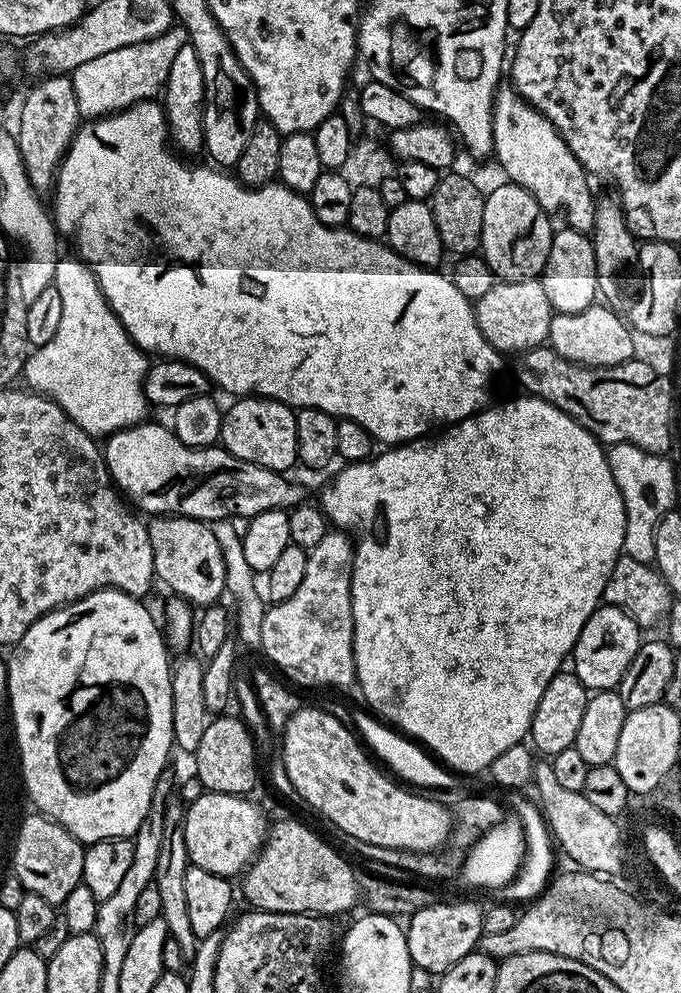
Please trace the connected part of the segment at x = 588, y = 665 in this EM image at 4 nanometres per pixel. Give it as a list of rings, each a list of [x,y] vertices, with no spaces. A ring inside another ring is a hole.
[[[596,608],[594,614],[590,614],[586,626],[582,626],[582,634],[578,634],[578,642],[572,650],[570,660],[571,663],[576,663],[576,677],[589,690],[615,689],[622,674],[626,674],[626,666],[634,662],[634,654],[638,654],[641,643],[642,629],[634,617],[623,612],[621,608]]]

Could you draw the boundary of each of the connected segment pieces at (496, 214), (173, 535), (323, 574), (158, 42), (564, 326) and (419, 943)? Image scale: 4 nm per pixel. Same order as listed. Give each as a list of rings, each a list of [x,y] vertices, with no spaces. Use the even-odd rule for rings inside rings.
[[[511,182],[503,183],[485,195],[479,251],[501,281],[526,282],[537,279],[543,273],[550,254],[553,221],[526,189]]]
[[[179,514],[169,515],[167,518],[152,518],[147,521],[148,533],[150,534],[150,550],[154,550],[154,570],[156,571],[155,579],[160,580],[165,584],[166,587],[172,591],[173,597],[181,600],[188,601],[193,606],[207,606],[210,604],[217,603],[223,597],[226,592],[226,564],[222,562],[222,550],[218,547],[218,538],[214,538],[211,527],[203,520],[194,520],[190,516],[182,516]]]
[[[329,530],[318,546],[308,549],[306,574],[298,590],[290,598],[277,600],[262,618],[260,648],[280,668],[309,680],[312,684],[329,684],[332,688],[348,688],[356,684],[354,666],[354,614],[352,613],[352,554],[354,545],[347,532]]]
[[[173,26],[158,38],[150,38],[141,44],[102,54],[102,58],[82,62],[82,66],[78,66],[70,74],[74,94],[78,94],[78,110],[81,117],[103,118],[121,112],[131,104],[153,99],[168,81],[170,65],[184,43],[186,33],[183,27]]]
[[[603,303],[592,304],[578,314],[556,312],[550,322],[550,334],[547,343],[562,358],[586,368],[609,368],[633,359],[637,355],[633,329],[626,323],[625,317],[611,312]]]
[[[452,900],[449,904],[435,902],[426,906],[425,909],[414,913],[406,924],[406,935],[408,937],[408,949],[413,965],[424,972],[436,972],[443,974],[450,970],[462,958],[466,958],[470,953],[477,951],[480,937],[484,935],[484,913],[483,907],[479,908],[472,900]]]

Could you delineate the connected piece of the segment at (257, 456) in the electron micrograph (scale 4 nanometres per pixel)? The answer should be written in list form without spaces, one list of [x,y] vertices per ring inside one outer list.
[[[246,396],[237,399],[236,404],[226,408],[224,421],[220,431],[220,444],[230,454],[242,458],[246,462],[254,462],[263,468],[269,468],[275,472],[287,473],[291,464],[297,463],[296,451],[298,450],[298,434],[296,433],[296,413],[289,405],[277,400],[266,400],[262,396]]]

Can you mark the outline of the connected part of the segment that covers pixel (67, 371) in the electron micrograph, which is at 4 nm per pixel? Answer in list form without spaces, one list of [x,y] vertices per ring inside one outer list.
[[[57,259],[52,283],[62,297],[62,319],[54,338],[29,355],[22,373],[23,383],[28,383],[25,385],[29,389],[62,406],[66,415],[93,438],[107,438],[123,428],[132,428],[141,423],[147,417],[144,415],[150,411],[144,396],[144,375],[148,373],[149,357],[134,343],[122,322],[112,313],[112,307],[106,302],[96,276],[83,260]]]

